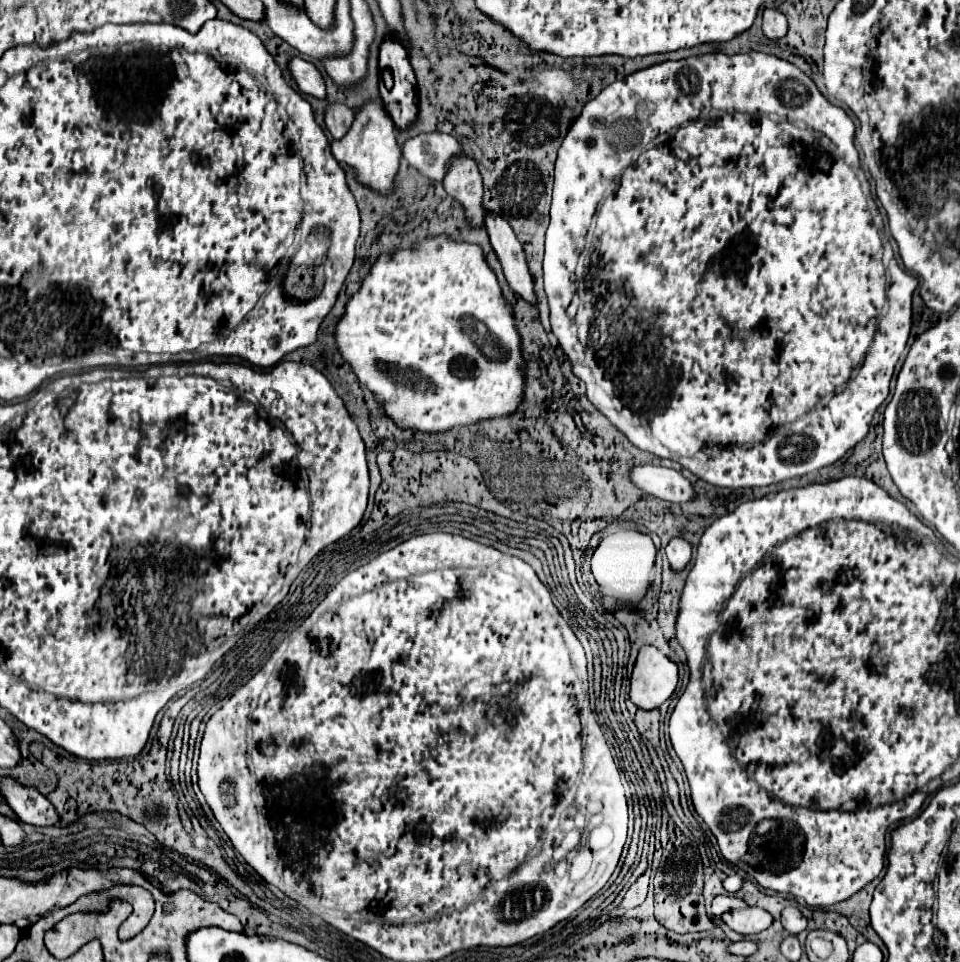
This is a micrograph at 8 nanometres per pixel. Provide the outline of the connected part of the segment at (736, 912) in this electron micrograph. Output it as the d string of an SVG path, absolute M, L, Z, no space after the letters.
M745 907L745 909L733 909L723 913L723 921L737 933L753 935L767 929L773 923L773 917L769 911L761 907Z

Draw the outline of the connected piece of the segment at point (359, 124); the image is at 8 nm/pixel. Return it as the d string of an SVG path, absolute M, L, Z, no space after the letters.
M373 99L363 103L353 119L353 125L349 127L349 131L345 133L345 137L337 139L331 143L333 155L337 161L347 163L349 167L355 167L357 177L363 185L381 191L381 193L389 193L391 191L391 183L393 177L399 169L399 159L401 159L401 149L395 141L395 125L391 123L389 113L383 107L381 99Z

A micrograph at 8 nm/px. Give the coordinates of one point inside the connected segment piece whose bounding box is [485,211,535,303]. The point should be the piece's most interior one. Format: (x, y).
(503, 240)

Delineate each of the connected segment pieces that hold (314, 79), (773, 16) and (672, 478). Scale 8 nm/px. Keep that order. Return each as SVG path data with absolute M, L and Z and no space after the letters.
M289 57L289 73L291 79L297 83L297 87L307 93L313 95L317 99L325 99L325 83L321 73L317 73L317 67L311 61L305 61L301 57Z
M763 9L763 33L769 39L779 39L787 33L787 19L779 9Z
M633 465L629 477L635 487L657 499L665 499L671 503L683 503L693 499L691 483L671 467Z

